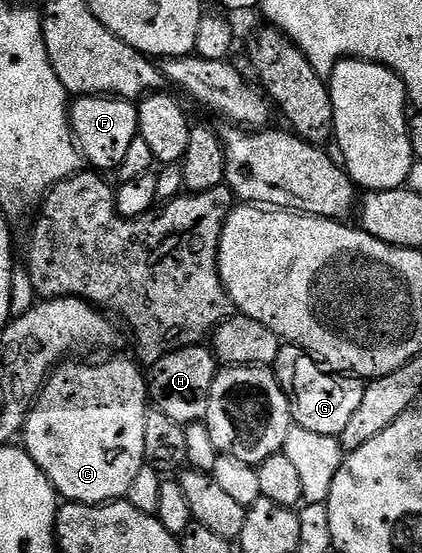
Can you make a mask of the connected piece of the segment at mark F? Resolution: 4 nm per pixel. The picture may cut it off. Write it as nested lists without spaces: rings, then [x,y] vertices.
[[[78,97],[71,102],[70,120],[72,122],[72,135],[80,147],[83,160],[88,161],[93,170],[115,171],[126,159],[126,150],[130,143],[138,136],[138,111],[136,105],[124,101],[120,97]]]

